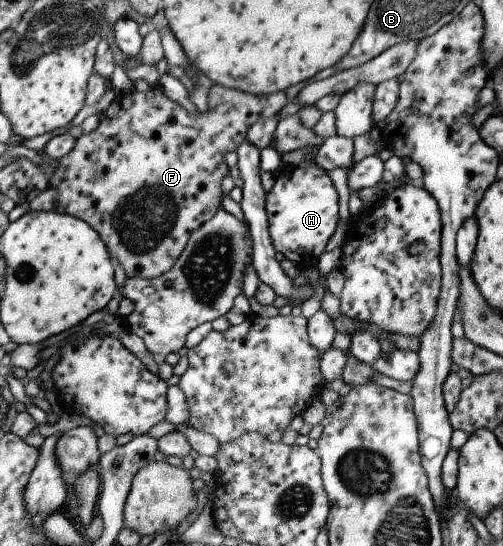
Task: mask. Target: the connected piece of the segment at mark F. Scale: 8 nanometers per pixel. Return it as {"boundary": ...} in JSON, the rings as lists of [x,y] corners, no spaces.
{"boundary":[[[158,83],[154,86],[149,86],[143,92],[131,89],[126,93],[116,93],[115,98],[112,99],[107,108],[101,111],[98,116],[100,117],[100,127],[96,131],[88,135],[84,134],[81,138],[78,138],[74,149],[59,160],[58,167],[54,169],[53,176],[50,178],[50,186],[54,186],[59,191],[57,209],[60,213],[83,218],[95,230],[99,230],[99,234],[103,237],[107,248],[110,250],[111,257],[115,257],[116,261],[122,266],[126,278],[152,279],[153,277],[158,277],[174,265],[180,252],[184,249],[189,235],[205,221],[208,221],[216,213],[216,210],[221,207],[220,200],[222,195],[220,183],[222,183],[222,177],[228,174],[229,171],[224,163],[224,155],[228,151],[235,151],[245,140],[245,133],[253,123],[256,123],[258,120],[276,118],[276,115],[283,111],[285,106],[286,96],[284,95],[285,92],[276,92],[265,96],[255,96],[238,91],[237,89],[230,89],[212,83],[208,89],[207,110],[199,112],[196,109],[194,113],[188,113],[179,104],[176,104],[172,97],[168,97],[168,93],[162,94],[160,84]]]}

